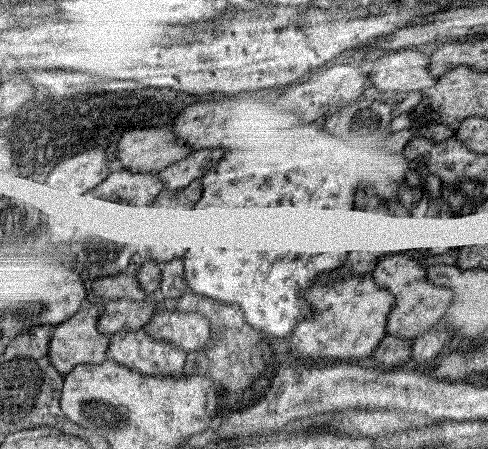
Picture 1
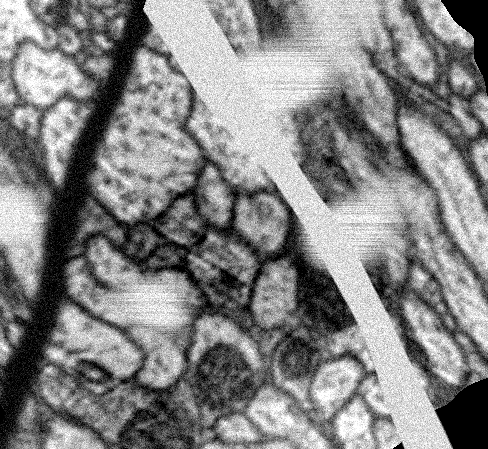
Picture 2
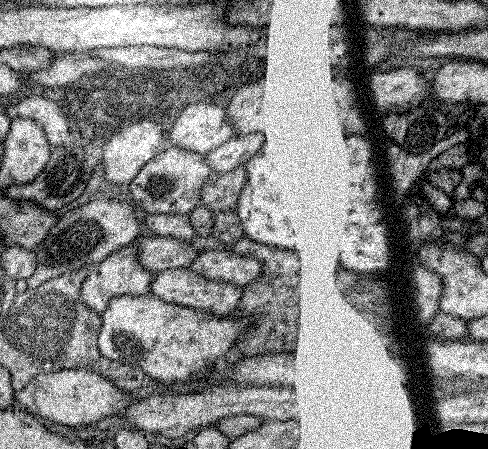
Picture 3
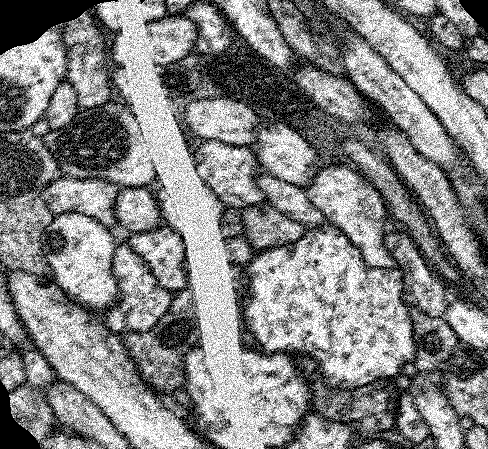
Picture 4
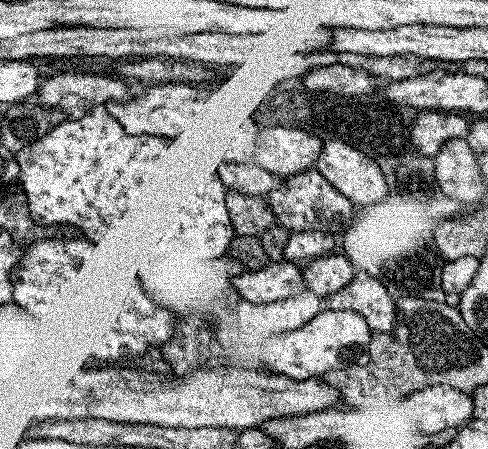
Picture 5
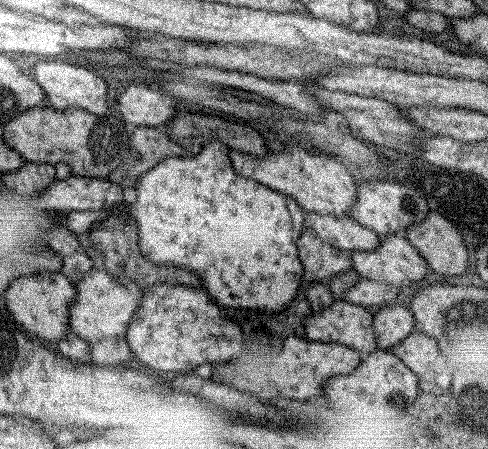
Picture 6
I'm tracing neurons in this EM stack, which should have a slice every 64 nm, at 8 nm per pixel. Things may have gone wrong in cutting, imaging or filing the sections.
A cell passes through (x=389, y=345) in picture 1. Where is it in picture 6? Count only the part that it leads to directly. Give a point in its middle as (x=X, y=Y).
(x=109, y=352)

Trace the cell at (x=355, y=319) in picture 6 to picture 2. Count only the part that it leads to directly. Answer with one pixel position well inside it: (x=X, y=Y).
(x=115, y=269)

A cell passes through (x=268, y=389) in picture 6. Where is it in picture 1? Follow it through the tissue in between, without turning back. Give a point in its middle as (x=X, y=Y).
(x=241, y=361)

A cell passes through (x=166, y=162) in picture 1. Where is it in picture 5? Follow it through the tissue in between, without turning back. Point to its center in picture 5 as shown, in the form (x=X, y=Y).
(x=283, y=151)

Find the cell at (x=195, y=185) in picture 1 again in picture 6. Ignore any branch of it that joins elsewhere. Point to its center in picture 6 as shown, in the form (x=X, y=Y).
(x=320, y=262)

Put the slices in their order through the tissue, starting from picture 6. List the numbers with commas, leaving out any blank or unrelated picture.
6, 4, 5, 2, 3, 1

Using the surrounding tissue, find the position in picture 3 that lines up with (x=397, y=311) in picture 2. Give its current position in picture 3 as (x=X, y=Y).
(x=36, y=93)

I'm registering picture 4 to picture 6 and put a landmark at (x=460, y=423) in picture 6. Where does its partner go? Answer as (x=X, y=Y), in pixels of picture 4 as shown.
(x=3, y=191)

